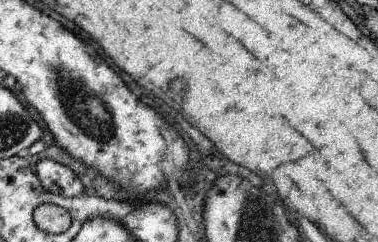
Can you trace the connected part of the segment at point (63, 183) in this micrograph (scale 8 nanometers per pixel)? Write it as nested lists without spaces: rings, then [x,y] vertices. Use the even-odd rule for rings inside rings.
[[[43,157],[35,165],[39,181],[47,191],[53,191],[67,197],[74,197],[84,192],[84,186],[71,168],[50,158]]]

